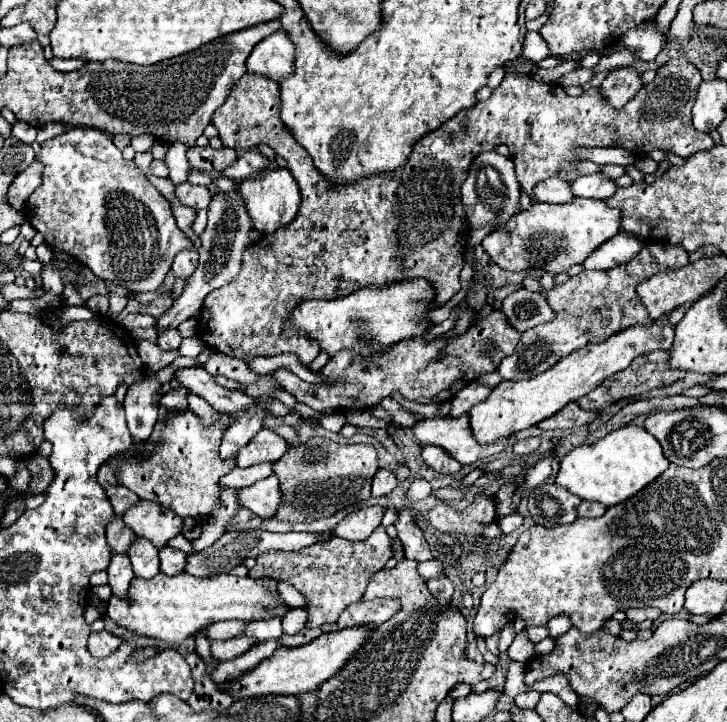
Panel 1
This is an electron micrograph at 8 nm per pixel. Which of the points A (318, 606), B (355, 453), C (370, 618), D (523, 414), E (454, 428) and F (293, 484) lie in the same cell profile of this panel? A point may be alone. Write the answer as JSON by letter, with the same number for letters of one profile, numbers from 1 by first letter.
{"A":1,"B":2,"C":3,"D":4,"E":5,"F":2}

